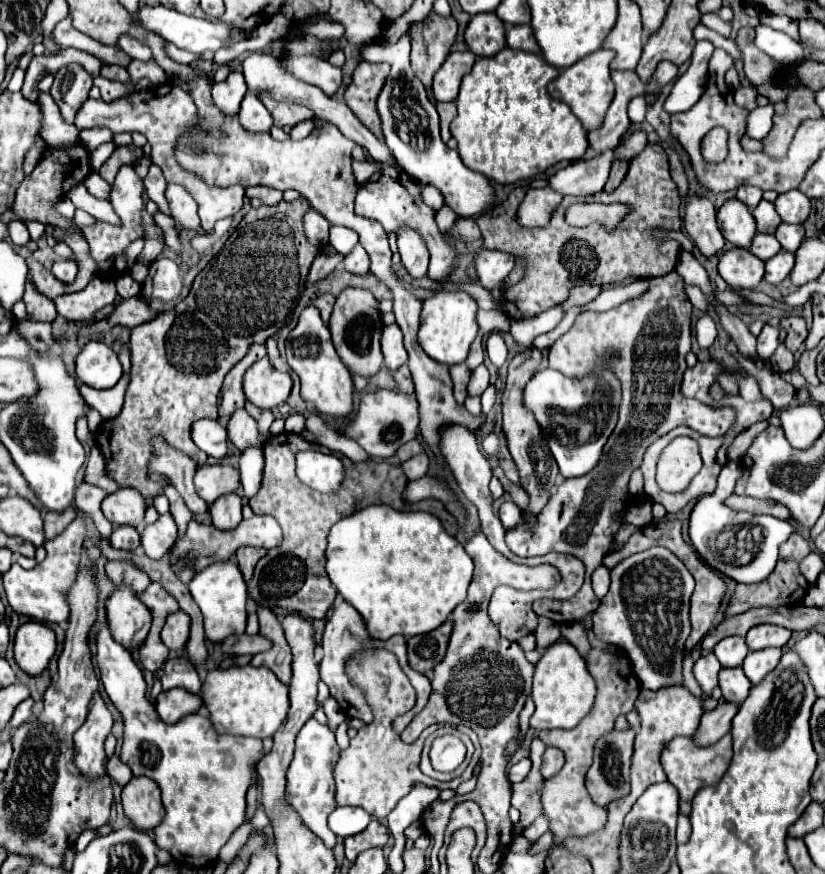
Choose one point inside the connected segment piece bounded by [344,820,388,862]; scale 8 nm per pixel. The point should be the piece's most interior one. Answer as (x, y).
(376, 834)

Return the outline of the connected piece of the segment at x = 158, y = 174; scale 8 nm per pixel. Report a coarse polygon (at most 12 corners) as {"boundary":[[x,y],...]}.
{"boundary":[[150,166],[144,178],[144,188],[150,200],[154,200],[166,216],[170,206],[164,190],[166,180],[158,166]]}

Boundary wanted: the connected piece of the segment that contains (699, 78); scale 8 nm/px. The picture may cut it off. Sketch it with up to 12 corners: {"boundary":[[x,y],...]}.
{"boundary":[[696,44],[690,68],[664,102],[684,112],[702,96],[714,44]]}

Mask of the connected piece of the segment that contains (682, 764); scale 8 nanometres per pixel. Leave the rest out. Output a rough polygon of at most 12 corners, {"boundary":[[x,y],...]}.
{"boundary":[[732,736],[712,746],[674,738],[660,756],[680,794],[680,814],[714,786],[732,758]]}

